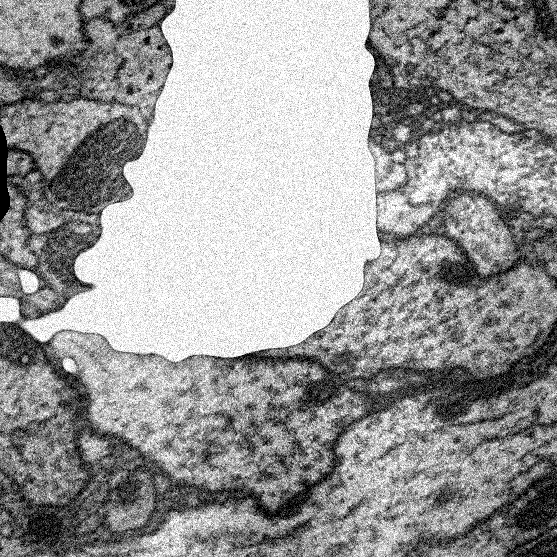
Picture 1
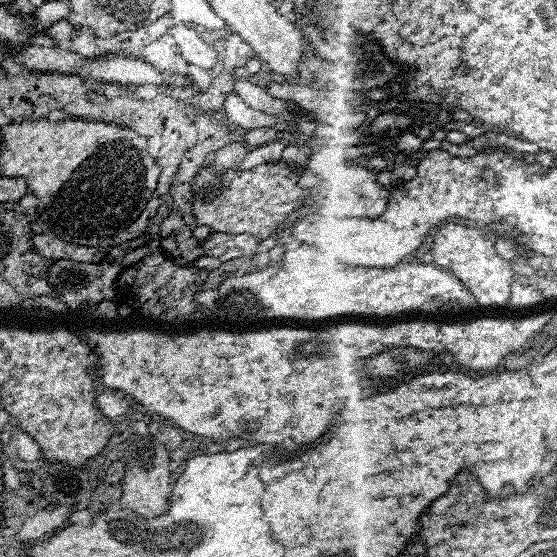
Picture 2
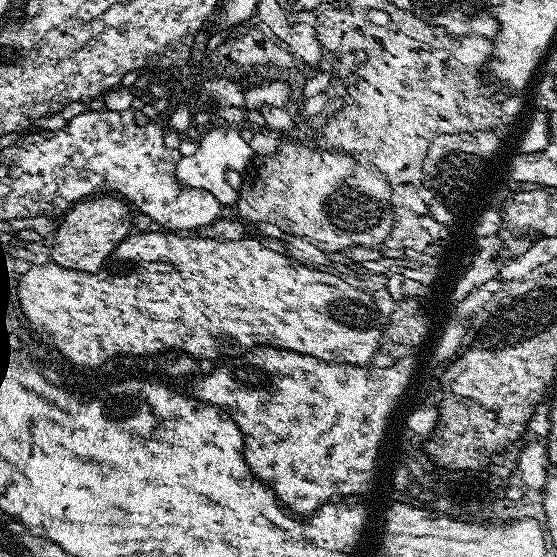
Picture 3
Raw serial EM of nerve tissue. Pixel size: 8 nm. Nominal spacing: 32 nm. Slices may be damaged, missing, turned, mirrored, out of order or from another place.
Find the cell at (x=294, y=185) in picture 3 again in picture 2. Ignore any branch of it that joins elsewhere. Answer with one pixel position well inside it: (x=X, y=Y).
(x=251, y=202)

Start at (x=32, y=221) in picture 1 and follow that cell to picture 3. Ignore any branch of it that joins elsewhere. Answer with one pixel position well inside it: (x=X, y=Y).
(x=488, y=225)

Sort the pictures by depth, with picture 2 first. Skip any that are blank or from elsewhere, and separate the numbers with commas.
2, 1, 3

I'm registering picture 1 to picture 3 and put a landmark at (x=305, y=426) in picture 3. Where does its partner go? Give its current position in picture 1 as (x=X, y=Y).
(x=280, y=428)

